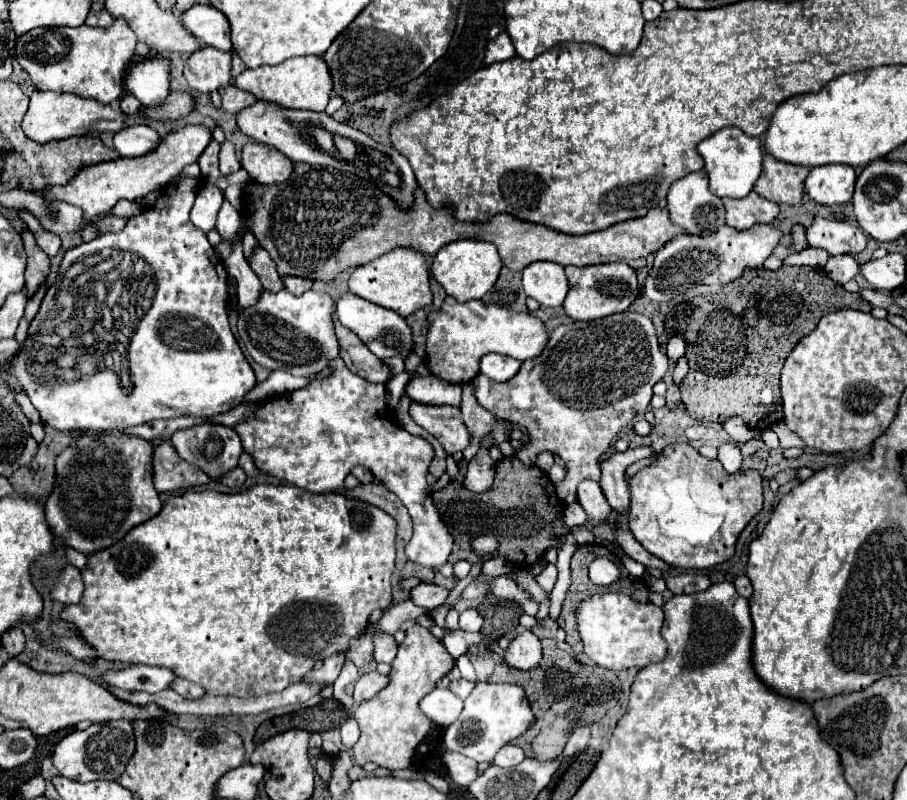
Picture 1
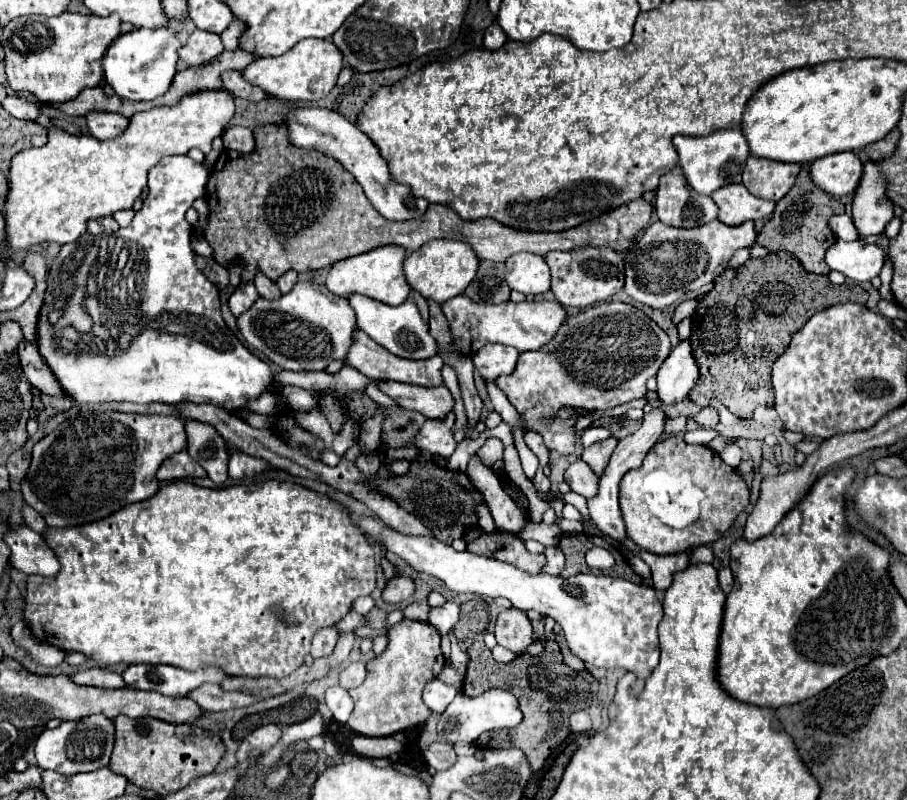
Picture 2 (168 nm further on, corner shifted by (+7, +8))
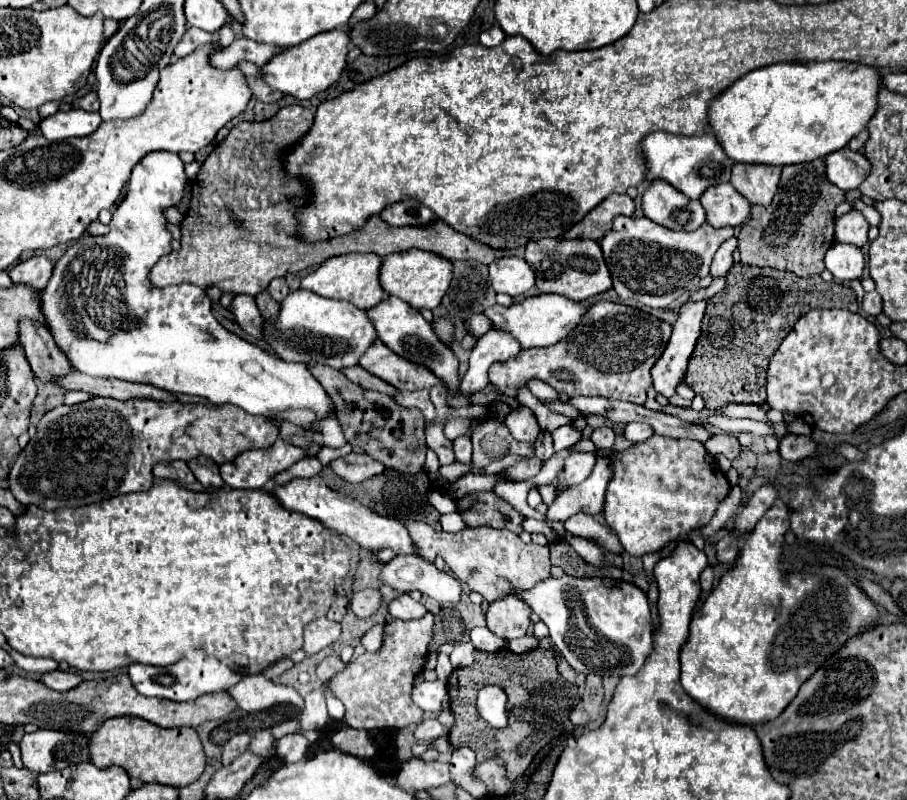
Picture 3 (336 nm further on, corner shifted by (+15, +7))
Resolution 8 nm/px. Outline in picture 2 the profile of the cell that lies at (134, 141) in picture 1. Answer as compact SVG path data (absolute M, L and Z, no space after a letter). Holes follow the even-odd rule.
M92 111L86 115L88 133L96 139L108 139L120 135L124 131L124 125L128 125L128 119L122 113Z

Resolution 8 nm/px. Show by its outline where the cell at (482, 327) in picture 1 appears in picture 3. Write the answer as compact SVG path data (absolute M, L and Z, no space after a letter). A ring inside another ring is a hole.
M538 294L532 298L524 298L522 302L516 302L512 306L494 304L484 314L490 318L494 328L512 334L522 348L536 348L536 346L552 346L562 338L566 338L580 322L584 314L584 306L560 294Z

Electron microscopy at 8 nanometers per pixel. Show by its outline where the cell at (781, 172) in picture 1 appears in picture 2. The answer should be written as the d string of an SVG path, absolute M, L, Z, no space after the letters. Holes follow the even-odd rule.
M748 157L742 173L744 179L742 183L752 195L768 201L778 201L794 185L798 171L800 165L796 163L780 163L762 157Z

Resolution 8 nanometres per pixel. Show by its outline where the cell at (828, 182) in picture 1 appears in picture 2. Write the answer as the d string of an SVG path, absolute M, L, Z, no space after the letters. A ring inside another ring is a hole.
M854 151L820 157L810 165L812 179L834 197L852 195L864 175L864 163Z

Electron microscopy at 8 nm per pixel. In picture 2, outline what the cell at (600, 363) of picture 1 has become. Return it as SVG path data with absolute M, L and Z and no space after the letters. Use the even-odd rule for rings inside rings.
M600 303L596 307L584 309L578 315L568 317L568 321L560 327L556 337L548 345L544 345L538 351L522 353L514 373L498 377L496 383L508 395L508 399L516 407L516 411L526 419L526 429L536 429L544 437L544 443L548 449L556 449L562 455L574 455L576 417L568 419L568 421L552 421L552 423L544 423L544 419L556 415L558 409L566 407L566 405L584 407L590 411L606 411L620 403L644 397L648 377L656 375L656 371L664 363L664 359L668 357L670 349L672 347L670 347L668 333L664 329L660 329L640 309L626 305L626 303Z

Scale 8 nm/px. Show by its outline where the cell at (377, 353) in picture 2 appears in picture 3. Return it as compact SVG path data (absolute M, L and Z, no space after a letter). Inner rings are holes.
M380 340L370 346L368 352L362 354L358 366L368 370L370 374L382 378L384 382L392 384L398 390L422 390L422 388L432 388L432 386L444 386L436 374L432 374L426 366L408 362L400 356L396 356L390 348L386 348Z

